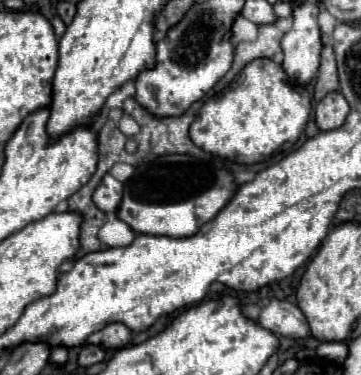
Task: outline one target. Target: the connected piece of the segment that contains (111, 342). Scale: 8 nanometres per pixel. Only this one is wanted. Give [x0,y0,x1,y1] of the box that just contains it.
[88,324,130,348]

